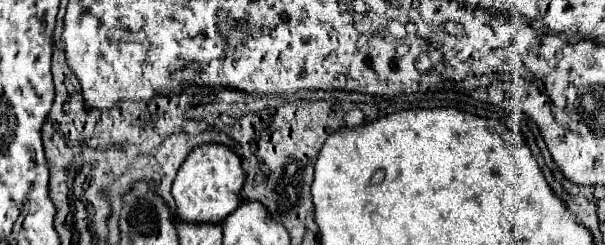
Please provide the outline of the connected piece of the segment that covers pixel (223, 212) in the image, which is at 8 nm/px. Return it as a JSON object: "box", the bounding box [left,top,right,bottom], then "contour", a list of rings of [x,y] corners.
{"box":[172,145,246,223],"contour":[[[198,145],[178,169],[172,185],[176,199],[176,217],[188,223],[222,223],[242,201],[240,193],[244,187],[246,173],[240,157],[226,145]]]}

